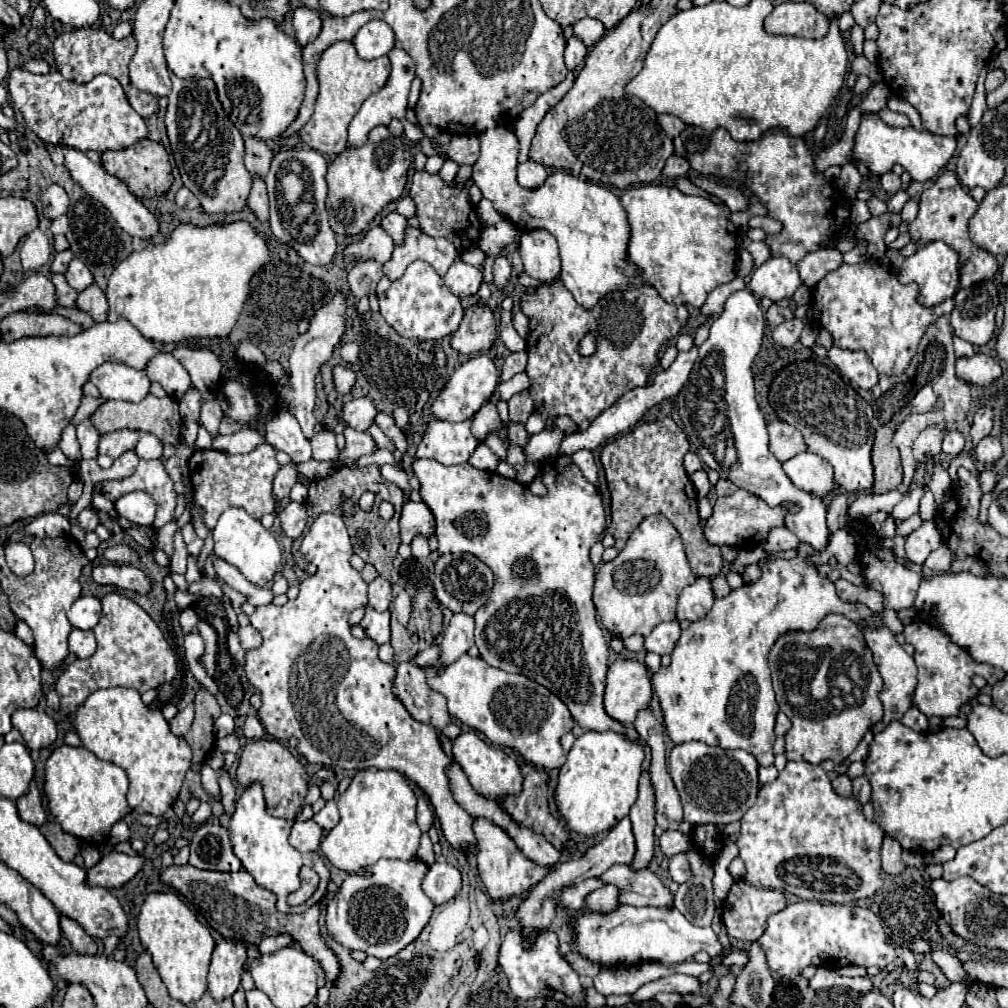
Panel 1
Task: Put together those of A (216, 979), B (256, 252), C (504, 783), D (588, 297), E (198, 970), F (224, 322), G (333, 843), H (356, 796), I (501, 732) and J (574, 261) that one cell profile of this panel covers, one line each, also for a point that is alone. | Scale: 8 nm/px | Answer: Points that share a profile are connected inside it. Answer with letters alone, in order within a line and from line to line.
A
B F
C
D J
E
G H
I

